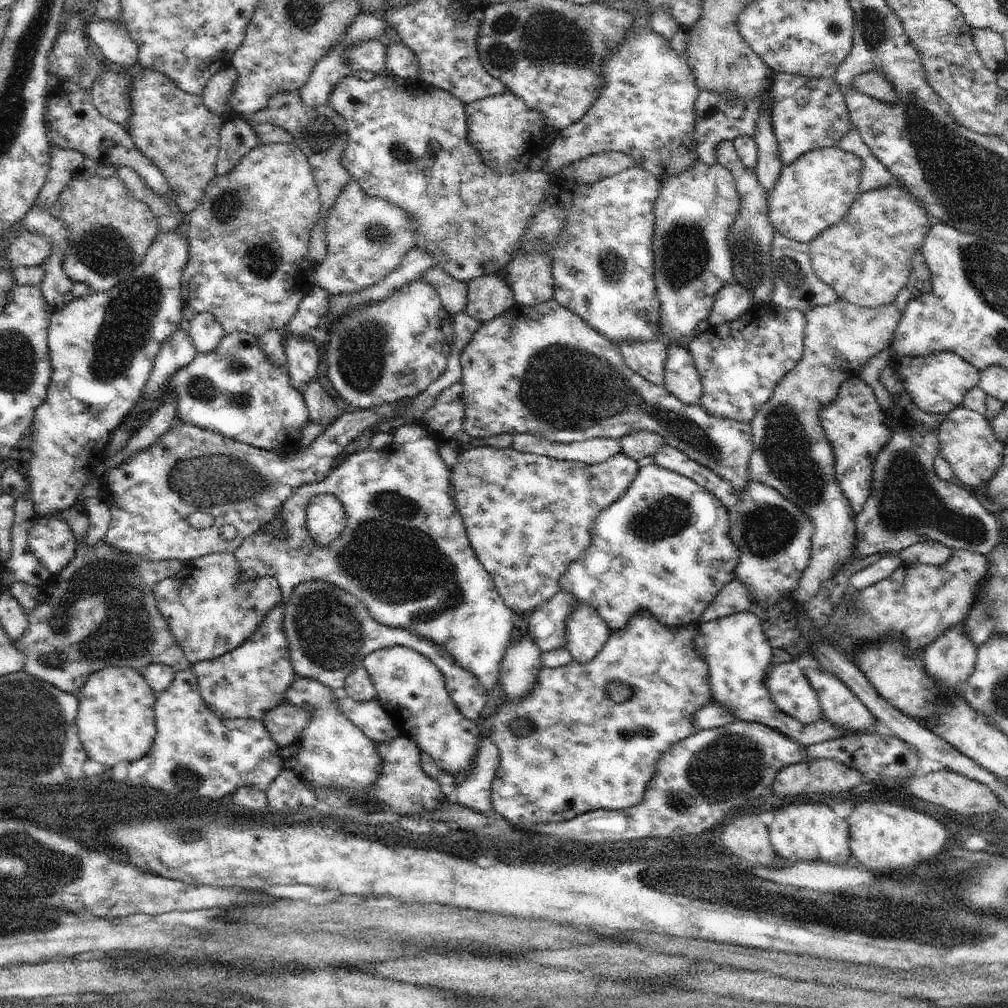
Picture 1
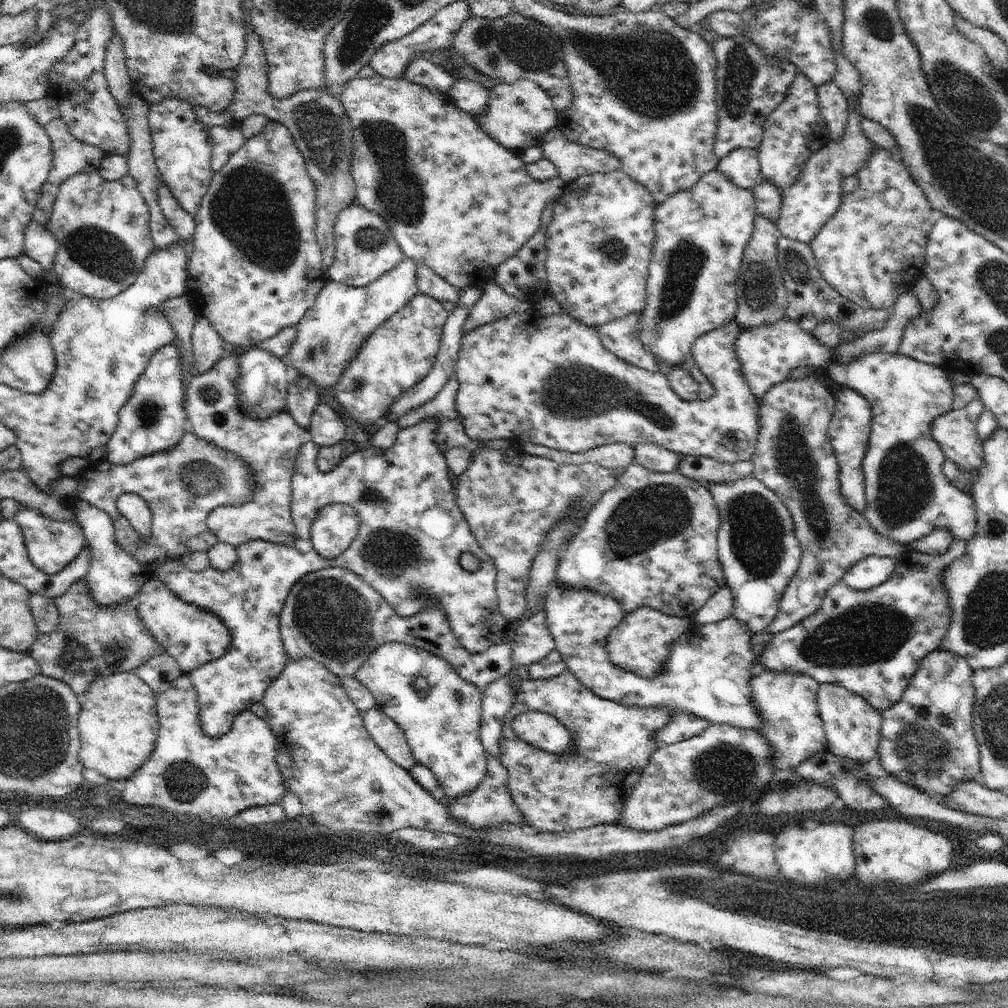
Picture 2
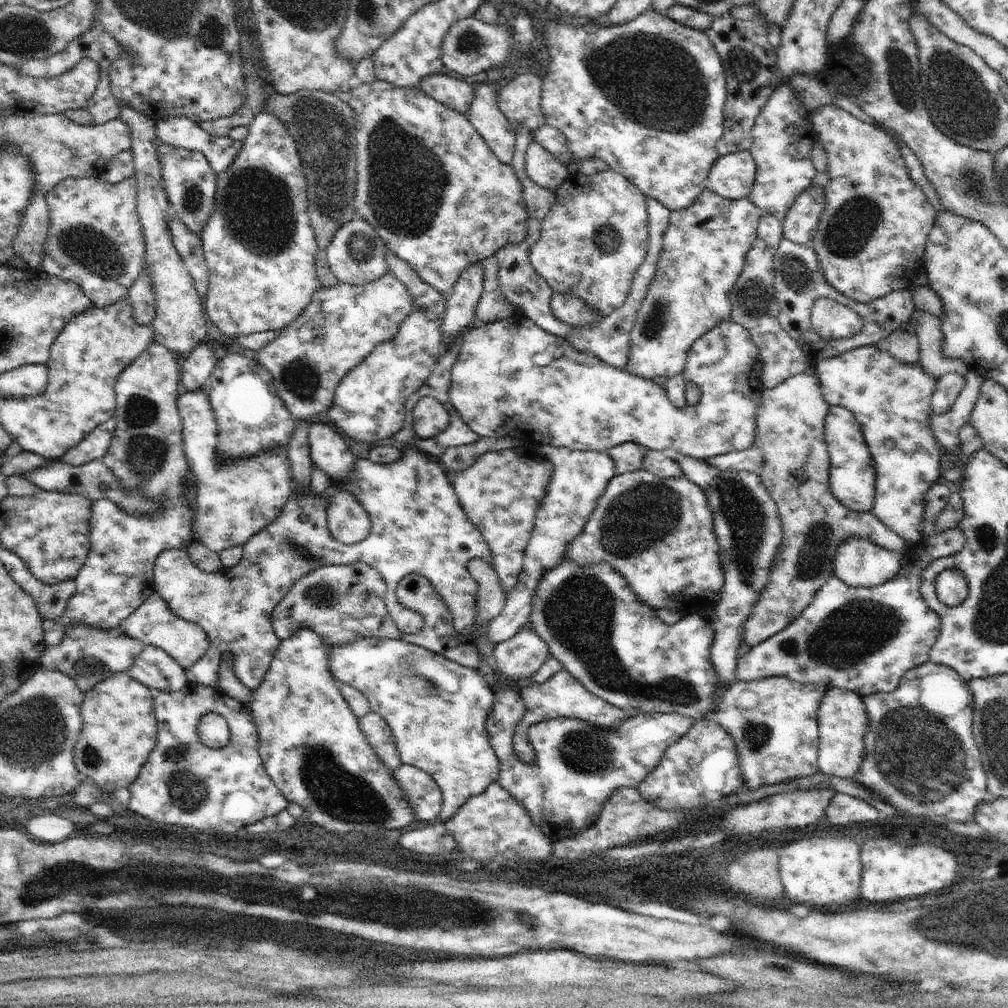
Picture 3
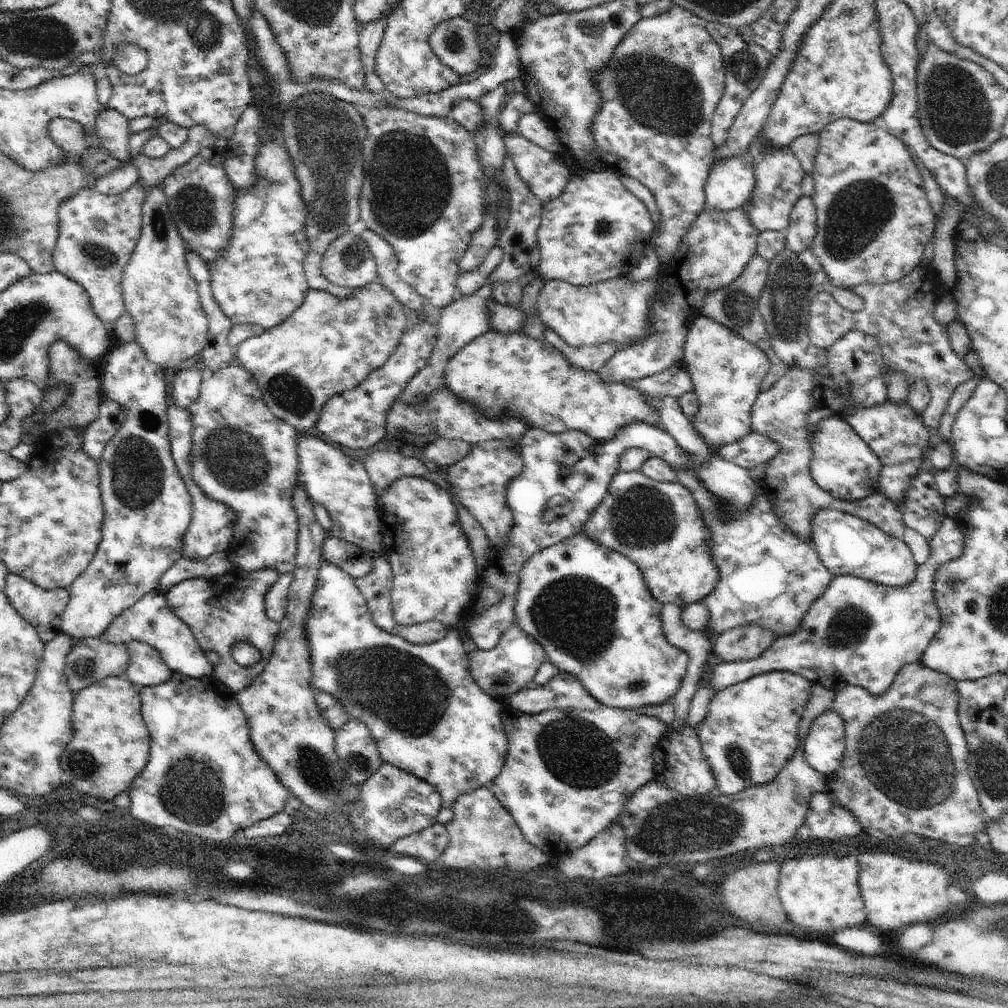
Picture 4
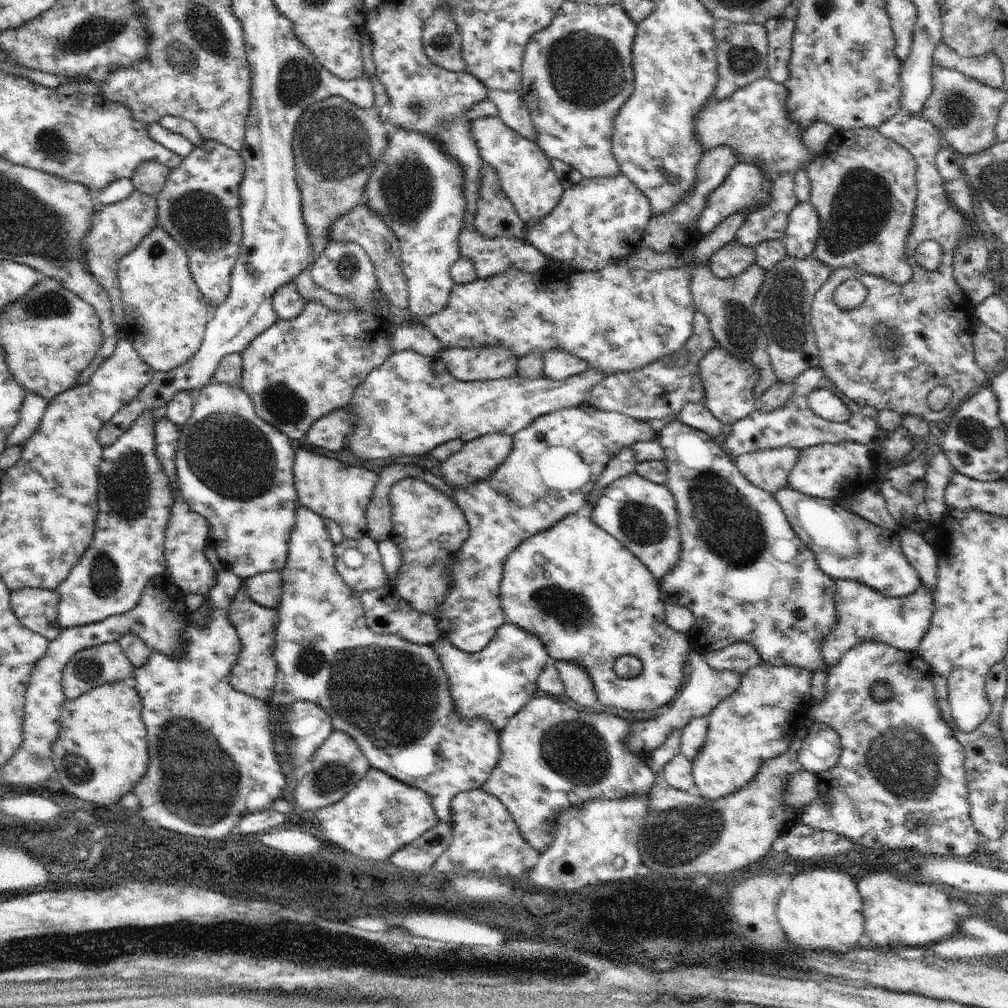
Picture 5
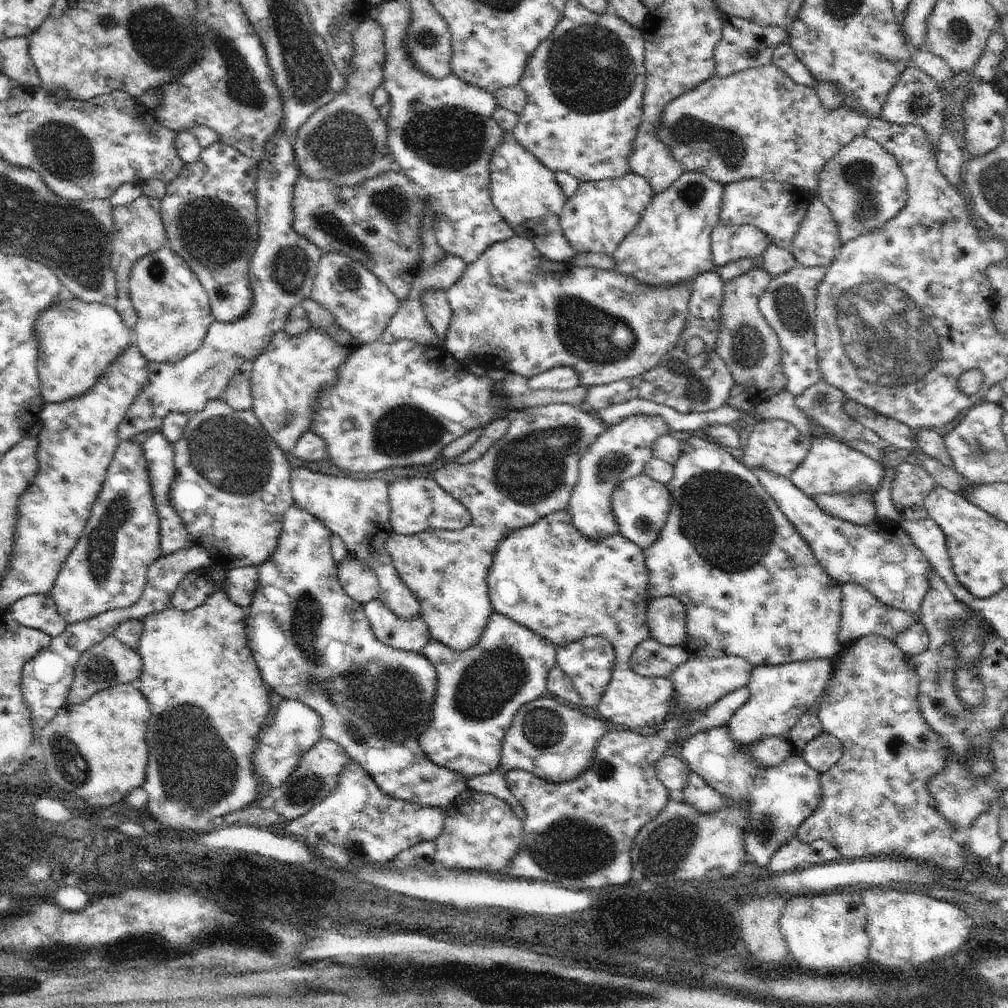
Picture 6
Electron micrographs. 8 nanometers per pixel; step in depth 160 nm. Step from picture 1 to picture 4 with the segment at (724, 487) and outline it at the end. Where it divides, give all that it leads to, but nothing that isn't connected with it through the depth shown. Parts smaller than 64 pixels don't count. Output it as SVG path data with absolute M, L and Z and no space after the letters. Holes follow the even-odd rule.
M750 432L740 442L721 447L716 454L727 462L750 471L756 466L767 464L776 454L778 446L761 433Z

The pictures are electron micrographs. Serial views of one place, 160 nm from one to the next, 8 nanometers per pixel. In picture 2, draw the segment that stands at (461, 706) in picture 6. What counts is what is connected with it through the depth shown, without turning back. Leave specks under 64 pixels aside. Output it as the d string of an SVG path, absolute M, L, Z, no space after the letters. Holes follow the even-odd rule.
M545 610L533 612L529 618L515 630L512 640L511 663L514 667L530 666L546 658L556 643L546 622Z

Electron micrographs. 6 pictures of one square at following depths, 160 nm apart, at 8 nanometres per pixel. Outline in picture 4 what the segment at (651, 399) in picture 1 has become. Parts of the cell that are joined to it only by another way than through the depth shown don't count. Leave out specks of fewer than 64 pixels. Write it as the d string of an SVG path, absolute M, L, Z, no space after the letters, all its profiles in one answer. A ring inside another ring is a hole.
M698 316L684 342L686 370L692 376L693 392L699 399L699 410L691 422L697 434L710 448L727 446L743 440L751 431L751 409L761 394L760 386L770 372L766 354L732 332L728 326ZM490 330L458 350L446 364L444 384L460 402L470 402L476 411L491 419L508 415L523 420L528 428L542 429L549 434L561 434L576 430L592 436L598 442L611 442L620 430L634 422L660 426L660 414L654 410L636 388L624 382L602 382L598 374L568 366L564 354L560 354L546 340L530 338L522 332L500 334Z

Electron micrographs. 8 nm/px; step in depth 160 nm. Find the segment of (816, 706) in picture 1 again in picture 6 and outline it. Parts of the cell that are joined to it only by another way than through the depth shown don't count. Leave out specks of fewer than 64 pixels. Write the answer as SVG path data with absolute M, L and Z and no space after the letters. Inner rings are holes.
M812 659L796 661L785 665L758 665L750 675L748 700L732 715L727 722L729 737L739 752L751 754L751 748L766 737L788 739L793 726L819 700L833 671L832 660ZM691 773L686 788L678 796L680 801L688 801L703 813L718 810L729 801L725 794L718 792L696 773Z

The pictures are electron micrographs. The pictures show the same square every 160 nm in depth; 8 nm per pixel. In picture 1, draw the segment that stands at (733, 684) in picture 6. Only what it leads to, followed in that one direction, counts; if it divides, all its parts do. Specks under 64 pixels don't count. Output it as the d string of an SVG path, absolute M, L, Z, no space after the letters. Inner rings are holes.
M838 299L807 310L800 360L780 379L768 402L749 424L753 451L748 479L775 488L784 498L796 503L815 526L812 558L794 590L795 603L804 605L810 596L824 588L824 581L842 572L841 568L851 559L856 538L856 514L837 483L834 453L820 426L819 408L831 403L838 387L860 374L875 354L891 348L893 334L902 315L894 301L861 307Z

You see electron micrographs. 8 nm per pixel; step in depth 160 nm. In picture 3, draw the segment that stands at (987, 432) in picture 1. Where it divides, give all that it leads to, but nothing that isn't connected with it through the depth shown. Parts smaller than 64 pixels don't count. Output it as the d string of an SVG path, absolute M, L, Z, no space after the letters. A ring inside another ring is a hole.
M969 370L964 377L966 379L965 387L952 408L939 415L932 414L930 421L930 428L939 446L944 446L948 452L959 456L961 454L960 429L971 419L975 402L979 397L980 385L984 382L984 379L974 371Z

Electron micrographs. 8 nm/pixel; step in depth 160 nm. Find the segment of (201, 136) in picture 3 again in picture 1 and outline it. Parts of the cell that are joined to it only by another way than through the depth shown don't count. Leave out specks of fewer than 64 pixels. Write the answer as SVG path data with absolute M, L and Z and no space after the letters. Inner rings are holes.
M229 118L222 127L214 176L228 174L252 150L262 143L245 119Z

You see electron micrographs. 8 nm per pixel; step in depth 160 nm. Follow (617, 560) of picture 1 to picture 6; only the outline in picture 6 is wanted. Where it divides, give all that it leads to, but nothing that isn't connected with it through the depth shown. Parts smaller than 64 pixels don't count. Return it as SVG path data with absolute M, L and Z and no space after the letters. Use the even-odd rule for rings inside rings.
M644 474L630 477L611 494L611 512L618 523L617 532L637 544L642 550L659 539L671 509L671 494L667 486Z

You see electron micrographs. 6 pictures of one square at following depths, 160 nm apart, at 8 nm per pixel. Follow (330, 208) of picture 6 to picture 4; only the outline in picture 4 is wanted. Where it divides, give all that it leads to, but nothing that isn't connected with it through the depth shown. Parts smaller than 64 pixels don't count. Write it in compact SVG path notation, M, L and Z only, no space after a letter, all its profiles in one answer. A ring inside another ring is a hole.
M368 228L362 231L360 238L371 248L372 256L376 260L377 272L374 282L388 288L394 294L394 298L402 302L409 311L422 312L427 305L427 300L418 296L412 290L412 286L403 282L398 276L396 272L398 260L392 246L382 236L378 236Z

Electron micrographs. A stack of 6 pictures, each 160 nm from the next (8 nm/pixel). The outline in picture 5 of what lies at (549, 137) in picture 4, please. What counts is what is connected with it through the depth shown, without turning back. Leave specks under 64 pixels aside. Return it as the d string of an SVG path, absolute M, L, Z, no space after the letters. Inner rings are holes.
M489 91L487 97L497 106L498 115L508 128L515 130L520 136L530 141L537 138L530 111L518 91Z

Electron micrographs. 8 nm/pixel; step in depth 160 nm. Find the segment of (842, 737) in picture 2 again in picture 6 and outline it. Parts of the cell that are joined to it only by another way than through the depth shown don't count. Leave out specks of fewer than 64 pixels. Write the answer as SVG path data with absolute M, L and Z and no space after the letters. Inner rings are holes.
M823 730L804 747L801 757L808 766L823 775L842 755L842 743L833 734Z

